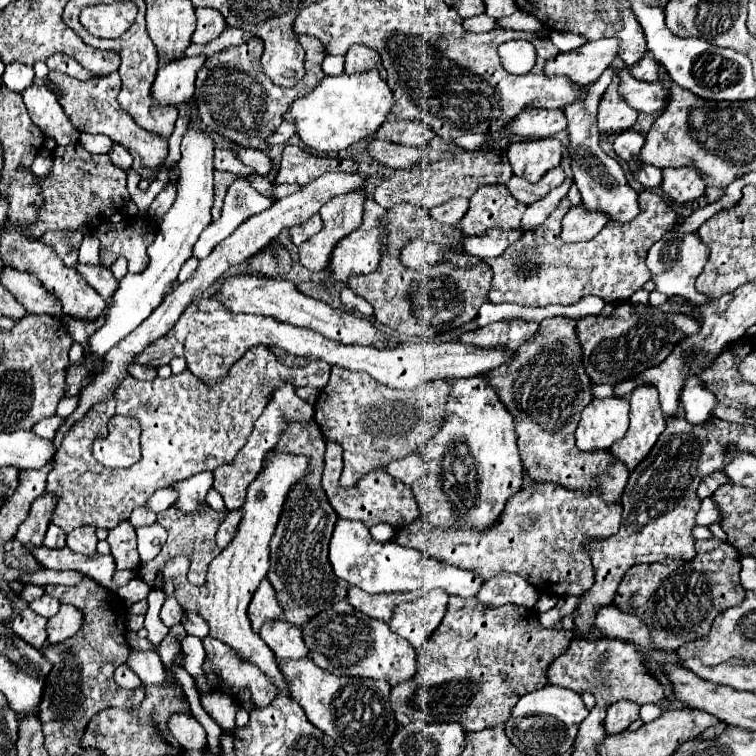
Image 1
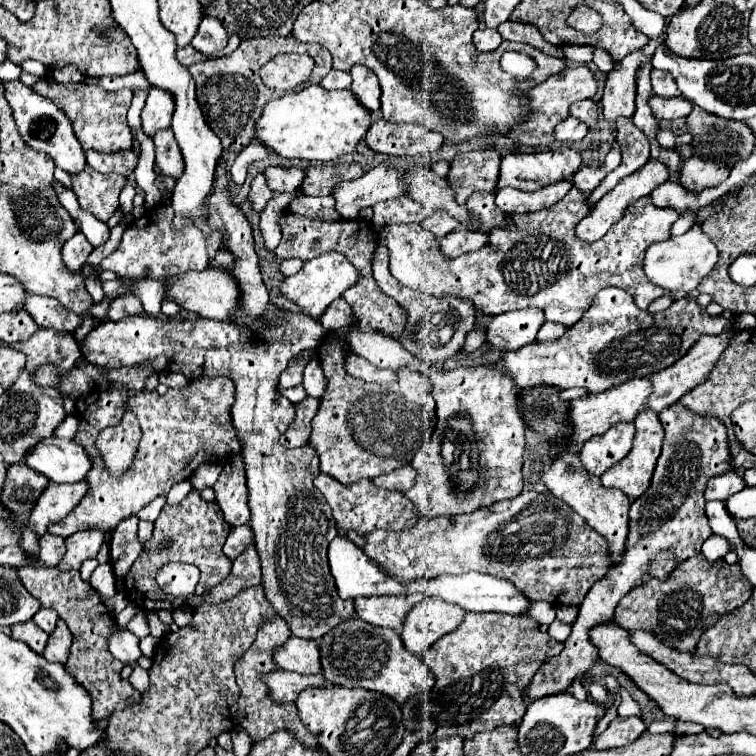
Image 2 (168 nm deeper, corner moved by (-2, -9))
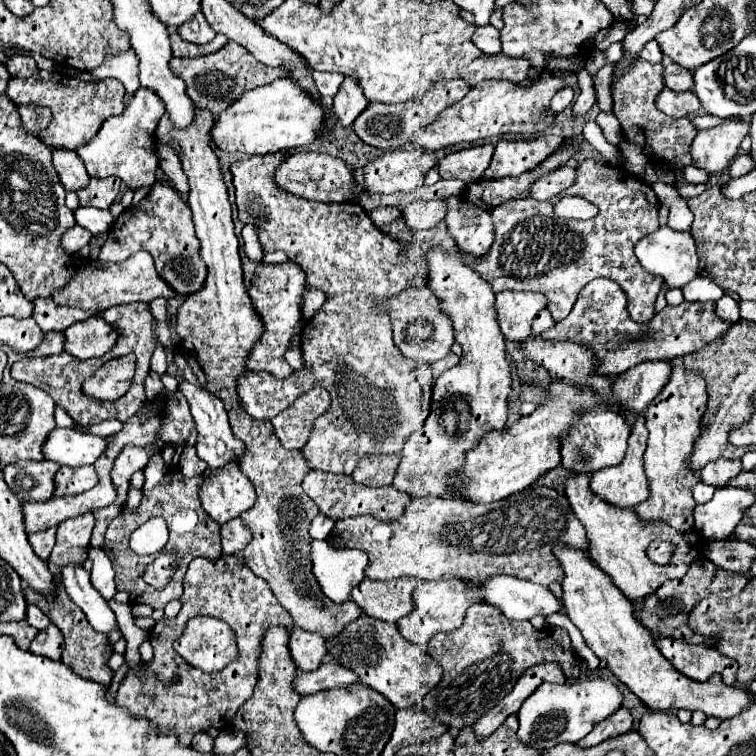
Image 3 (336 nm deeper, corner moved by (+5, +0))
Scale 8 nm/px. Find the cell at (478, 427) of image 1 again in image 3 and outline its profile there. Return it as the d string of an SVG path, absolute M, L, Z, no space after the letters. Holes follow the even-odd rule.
M433 247L427 253L427 263L429 263L429 289L441 301L441 311L451 319L453 329L455 329L455 339L461 343L463 355L461 355L461 361L453 369L447 369L435 381L433 399L431 399L431 415L421 425L421 429L417 429L405 441L405 447L401 451L401 463L393 479L393 487L409 495L419 495L419 497L427 497L427 495L453 497L447 481L449 481L449 475L457 471L461 463L465 461L465 453L473 445L477 445L477 441L483 437L485 431L507 427L507 397L511 393L511 375L509 375L509 365L505 359L505 337L497 321L495 293L491 291L491 285L471 265L467 265L461 259L457 249L445 251L441 247Z

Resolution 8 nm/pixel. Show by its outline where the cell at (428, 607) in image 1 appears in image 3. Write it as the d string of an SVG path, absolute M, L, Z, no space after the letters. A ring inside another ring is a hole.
M449 579L449 581L425 581L413 591L413 611L407 613L399 623L399 633L413 641L415 645L425 647L439 631L455 631L461 627L465 619L465 611L481 603L483 599L471 591L475 581L465 581L465 579Z

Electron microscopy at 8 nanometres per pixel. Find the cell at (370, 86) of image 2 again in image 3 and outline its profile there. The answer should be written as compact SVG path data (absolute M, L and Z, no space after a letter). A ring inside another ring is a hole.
M345 77L345 81L341 83L341 89L333 97L333 111L339 123L343 127L349 127L355 121L355 117L363 113L367 105L369 101L365 101L365 95L361 93L361 87L357 85L357 81L353 81L353 77Z

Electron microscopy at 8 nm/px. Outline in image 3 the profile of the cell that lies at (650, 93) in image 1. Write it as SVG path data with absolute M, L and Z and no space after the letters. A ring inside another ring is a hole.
M663 89L657 97L657 109L663 111L667 117L679 119L679 117L687 117L695 111L701 109L701 103L697 99L697 95L693 91L671 91L671 89Z

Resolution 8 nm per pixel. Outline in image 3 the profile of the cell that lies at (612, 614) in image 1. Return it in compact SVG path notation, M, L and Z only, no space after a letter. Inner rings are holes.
M659 639L657 643L661 655L671 661L671 665L693 681L709 681L715 673L721 675L725 685L735 683L737 661L721 655L717 649L705 645L689 645L677 639Z

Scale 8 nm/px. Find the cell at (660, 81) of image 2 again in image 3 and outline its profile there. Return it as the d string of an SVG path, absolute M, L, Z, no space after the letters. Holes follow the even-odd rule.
M669 63L665 67L665 83L673 91L689 91L695 81L693 81L693 73L689 73L687 69L681 69L681 65L677 63Z

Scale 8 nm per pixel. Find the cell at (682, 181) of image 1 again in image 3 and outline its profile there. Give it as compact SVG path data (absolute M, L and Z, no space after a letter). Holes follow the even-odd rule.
M727 119L721 125L699 131L691 145L693 161L707 173L721 173L729 167L731 157L737 155L741 141L749 133L749 119Z

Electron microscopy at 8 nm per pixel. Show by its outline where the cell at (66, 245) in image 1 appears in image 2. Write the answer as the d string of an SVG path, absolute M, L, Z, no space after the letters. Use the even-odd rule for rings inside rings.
M76 232L70 240L64 242L62 248L62 260L66 264L66 268L70 272L78 272L80 266L86 262L86 258L90 256L90 252L94 250L94 246L84 238L82 232Z

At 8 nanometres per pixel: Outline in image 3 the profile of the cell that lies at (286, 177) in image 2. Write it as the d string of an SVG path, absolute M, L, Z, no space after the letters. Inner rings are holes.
M293 153L289 155L281 167L275 173L275 181L281 189L301 195L303 199L321 201L321 203L343 203L353 201L353 189L355 189L355 177L353 171L337 157L331 157L327 153Z

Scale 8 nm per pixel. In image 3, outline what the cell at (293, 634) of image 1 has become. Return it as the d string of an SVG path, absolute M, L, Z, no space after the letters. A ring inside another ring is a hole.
M297 627L291 631L289 649L295 665L301 671L315 671L323 663L323 657L329 653L327 641L321 635L309 633Z

